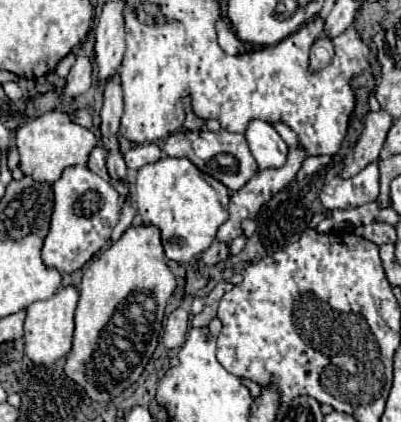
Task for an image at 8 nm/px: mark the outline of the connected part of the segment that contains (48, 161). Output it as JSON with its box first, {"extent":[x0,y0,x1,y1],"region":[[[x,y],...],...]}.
{"extent":[16,111,96,183],"region":[[[48,111],[36,119],[26,121],[16,129],[16,149],[20,153],[20,169],[34,181],[54,183],[70,165],[86,165],[88,153],[94,149],[96,137],[92,131],[72,123],[64,111]]]}

